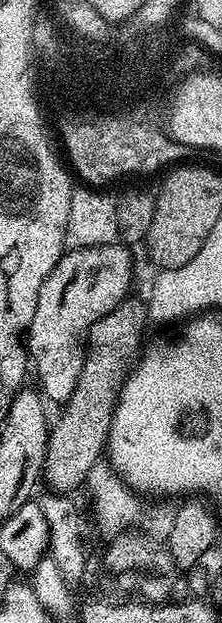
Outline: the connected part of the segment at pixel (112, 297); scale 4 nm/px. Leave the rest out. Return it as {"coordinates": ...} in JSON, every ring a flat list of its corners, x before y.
{"coordinates":[[109,242,102,246,68,250,53,269,53,273,49,273,49,277,41,285,41,293,37,297,37,309,33,312,33,321,27,330,25,342,34,374,35,371,39,374,38,390,50,402,51,399,58,405,67,402,74,392,78,378,81,377,87,331,132,294,131,255,125,248,117,246,114,242]]}

